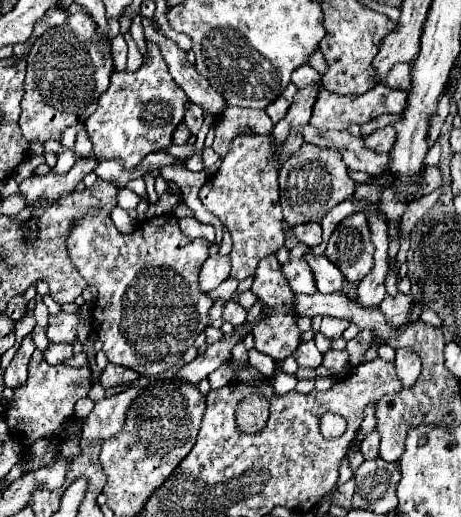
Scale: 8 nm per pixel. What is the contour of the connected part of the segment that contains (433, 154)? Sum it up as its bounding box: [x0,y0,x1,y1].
[424,139,441,167]

